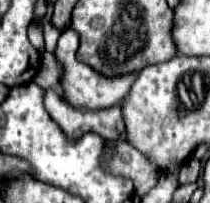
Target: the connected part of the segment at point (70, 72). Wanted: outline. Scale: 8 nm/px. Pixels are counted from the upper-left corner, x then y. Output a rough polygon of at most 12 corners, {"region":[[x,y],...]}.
{"region":[[59,36],[61,98],[77,110],[117,106],[135,76],[105,80],[75,58],[79,36]]}

